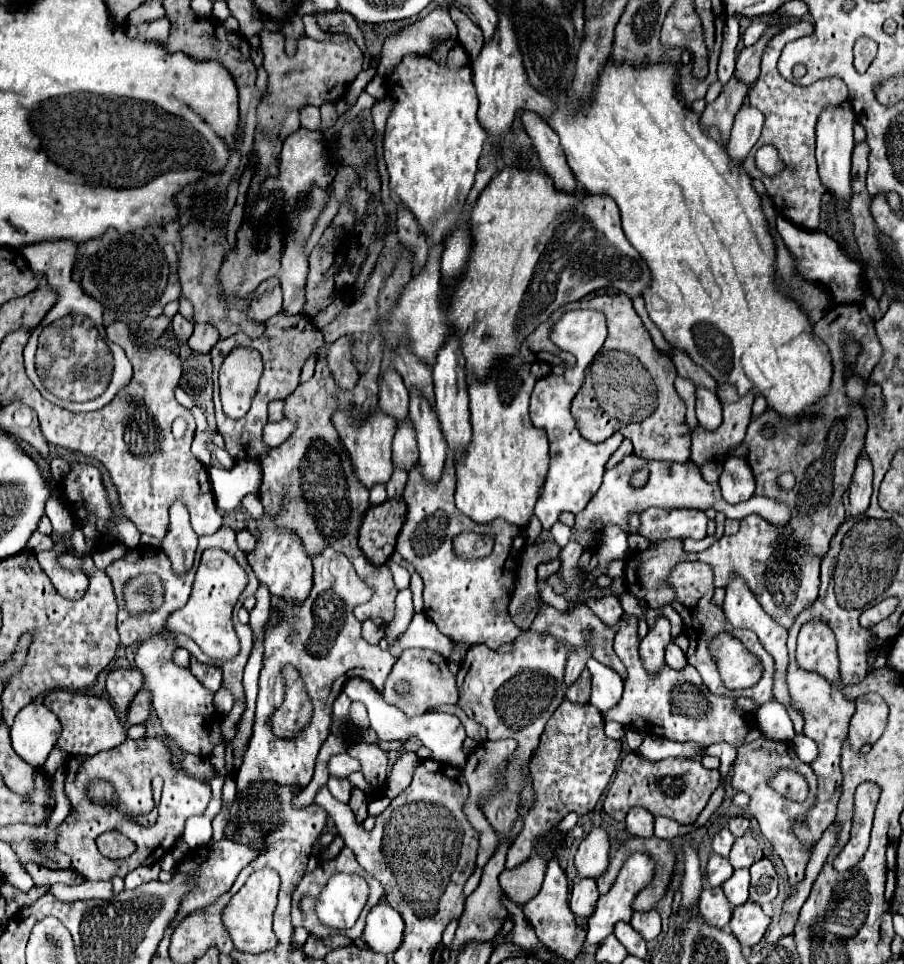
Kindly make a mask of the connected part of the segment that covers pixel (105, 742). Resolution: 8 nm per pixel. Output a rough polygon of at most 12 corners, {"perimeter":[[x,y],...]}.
{"perimeter":[[53,691],[55,747],[95,755],[125,741],[105,697]]}

